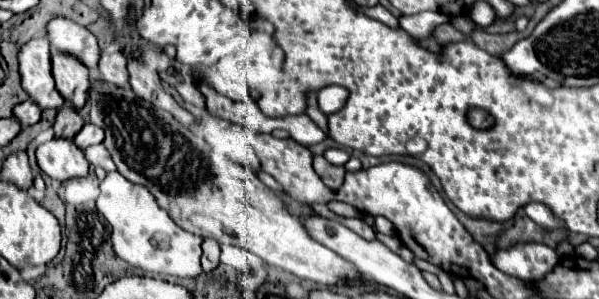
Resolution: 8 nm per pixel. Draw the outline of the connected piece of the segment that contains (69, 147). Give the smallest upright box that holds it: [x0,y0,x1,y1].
[37,139,89,181]

